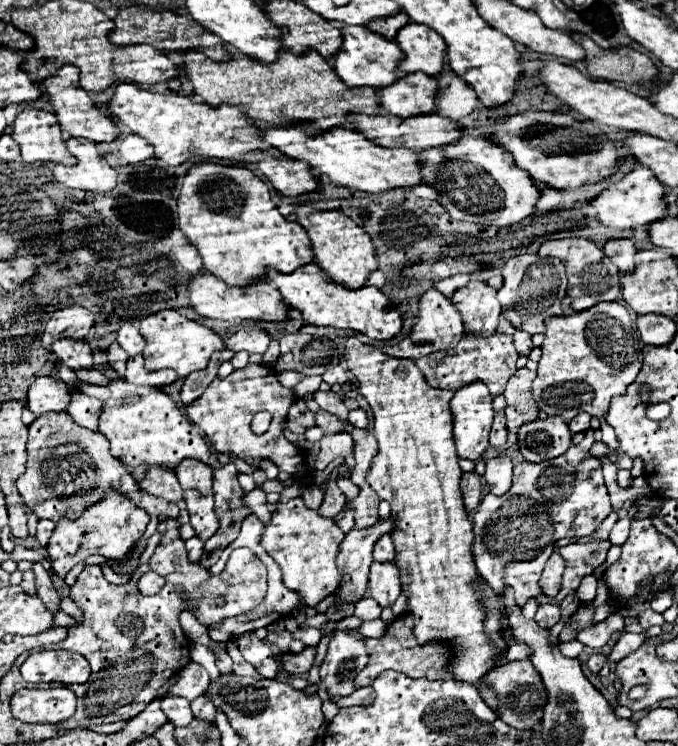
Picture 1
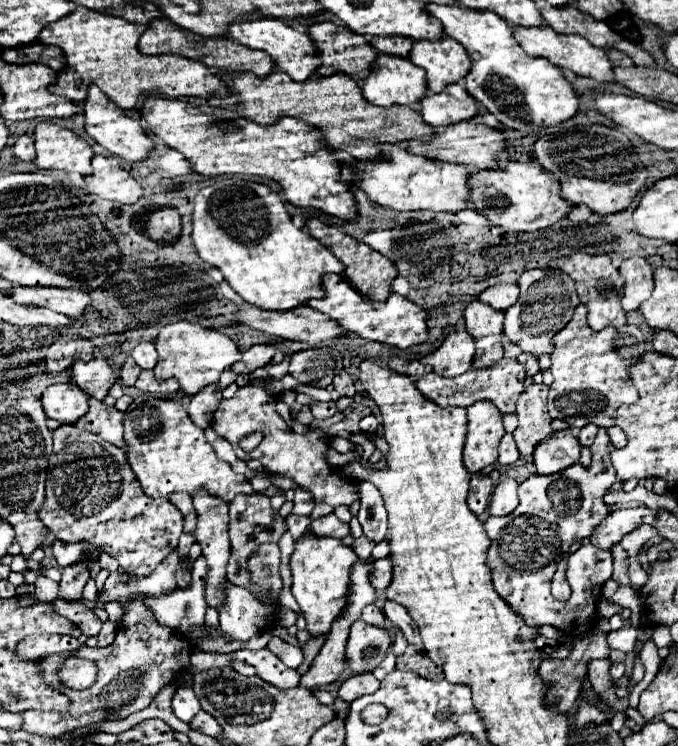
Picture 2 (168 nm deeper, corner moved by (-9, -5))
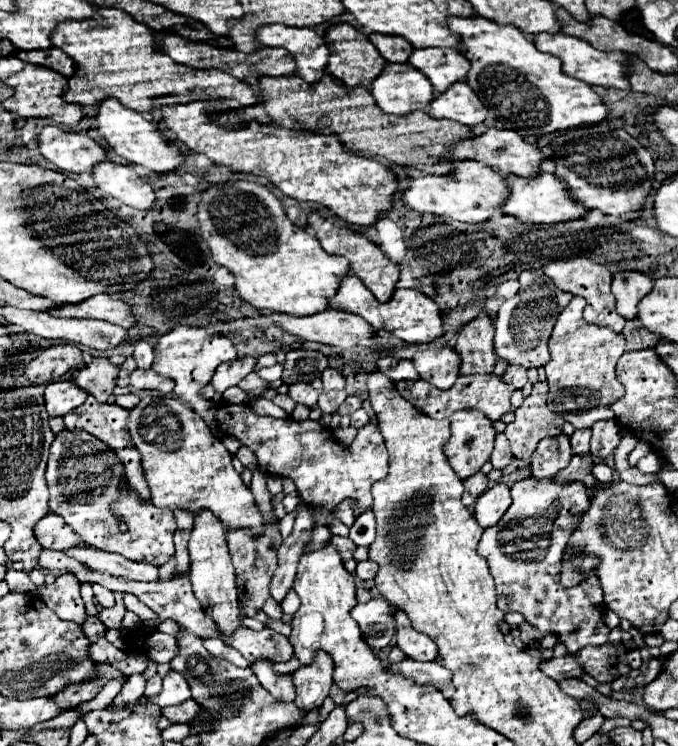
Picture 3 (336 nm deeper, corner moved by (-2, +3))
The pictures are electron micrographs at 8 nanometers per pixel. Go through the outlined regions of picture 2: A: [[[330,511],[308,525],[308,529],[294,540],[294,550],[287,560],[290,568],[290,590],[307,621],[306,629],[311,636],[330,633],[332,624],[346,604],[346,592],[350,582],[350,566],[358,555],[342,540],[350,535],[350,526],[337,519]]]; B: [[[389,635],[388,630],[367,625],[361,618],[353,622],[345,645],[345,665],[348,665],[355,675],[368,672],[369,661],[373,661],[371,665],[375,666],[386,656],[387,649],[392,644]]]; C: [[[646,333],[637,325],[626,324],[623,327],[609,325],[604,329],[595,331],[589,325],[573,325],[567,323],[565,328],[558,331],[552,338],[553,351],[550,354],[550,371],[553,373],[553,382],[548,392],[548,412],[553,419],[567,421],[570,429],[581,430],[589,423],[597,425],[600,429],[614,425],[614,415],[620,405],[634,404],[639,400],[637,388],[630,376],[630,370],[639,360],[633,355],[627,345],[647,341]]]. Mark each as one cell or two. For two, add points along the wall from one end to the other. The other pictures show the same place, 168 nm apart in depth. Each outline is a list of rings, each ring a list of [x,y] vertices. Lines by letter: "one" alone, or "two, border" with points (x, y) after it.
A: two, border (308, 527), (315, 534), (332, 535), (341, 540)
B: one
C: one

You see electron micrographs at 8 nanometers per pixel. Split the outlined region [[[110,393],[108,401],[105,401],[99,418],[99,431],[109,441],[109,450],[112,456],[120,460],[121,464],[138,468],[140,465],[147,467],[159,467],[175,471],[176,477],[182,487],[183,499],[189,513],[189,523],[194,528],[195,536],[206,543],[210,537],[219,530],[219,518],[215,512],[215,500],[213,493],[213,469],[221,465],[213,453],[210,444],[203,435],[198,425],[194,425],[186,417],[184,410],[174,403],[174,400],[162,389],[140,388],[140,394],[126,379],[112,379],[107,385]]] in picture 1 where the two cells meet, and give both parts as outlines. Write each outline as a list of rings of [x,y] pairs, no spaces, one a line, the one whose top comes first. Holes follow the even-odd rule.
[[[112,379],[107,385],[110,393],[99,418],[99,431],[109,441],[112,456],[121,464],[138,468],[140,465],[175,471],[184,459],[199,460],[209,469],[221,465],[198,425],[186,417],[184,410],[162,389],[140,388],[140,394],[126,379]]]
[[[184,459],[175,468],[195,536],[206,543],[219,530],[213,493],[213,469],[199,460]]]

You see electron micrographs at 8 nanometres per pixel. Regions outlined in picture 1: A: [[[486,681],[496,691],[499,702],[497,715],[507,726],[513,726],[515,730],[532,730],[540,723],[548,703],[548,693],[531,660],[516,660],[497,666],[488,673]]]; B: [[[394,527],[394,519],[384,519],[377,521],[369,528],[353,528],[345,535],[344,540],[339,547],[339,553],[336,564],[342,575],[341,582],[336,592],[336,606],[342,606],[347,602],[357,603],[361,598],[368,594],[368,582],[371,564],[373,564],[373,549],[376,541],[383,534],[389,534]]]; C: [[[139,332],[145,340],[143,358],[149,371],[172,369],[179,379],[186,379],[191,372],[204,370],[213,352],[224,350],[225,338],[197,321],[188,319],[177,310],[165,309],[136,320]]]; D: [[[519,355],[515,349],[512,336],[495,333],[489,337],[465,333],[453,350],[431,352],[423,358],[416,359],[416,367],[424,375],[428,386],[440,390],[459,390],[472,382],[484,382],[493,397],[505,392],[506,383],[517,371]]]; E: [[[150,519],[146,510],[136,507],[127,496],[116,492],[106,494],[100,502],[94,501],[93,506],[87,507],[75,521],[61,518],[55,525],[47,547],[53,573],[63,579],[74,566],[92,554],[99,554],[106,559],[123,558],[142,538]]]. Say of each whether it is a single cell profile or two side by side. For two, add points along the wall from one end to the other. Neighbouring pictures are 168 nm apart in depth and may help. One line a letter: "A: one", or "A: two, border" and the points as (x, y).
A: one
B: one
C: one
D: one
E: one

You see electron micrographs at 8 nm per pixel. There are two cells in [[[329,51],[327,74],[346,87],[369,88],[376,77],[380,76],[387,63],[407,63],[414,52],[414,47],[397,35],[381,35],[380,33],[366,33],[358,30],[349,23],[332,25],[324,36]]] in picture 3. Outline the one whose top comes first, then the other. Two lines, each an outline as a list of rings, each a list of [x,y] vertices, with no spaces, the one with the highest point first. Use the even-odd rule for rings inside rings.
[[[349,23],[332,25],[324,36],[329,51],[327,74],[331,74],[335,80],[346,85],[346,87],[369,88],[376,77],[380,76],[387,61],[380,55],[378,49],[368,40],[367,33],[358,30]]]
[[[371,32],[367,33],[367,37],[387,63],[407,63],[414,52],[414,47],[397,35],[381,35]]]

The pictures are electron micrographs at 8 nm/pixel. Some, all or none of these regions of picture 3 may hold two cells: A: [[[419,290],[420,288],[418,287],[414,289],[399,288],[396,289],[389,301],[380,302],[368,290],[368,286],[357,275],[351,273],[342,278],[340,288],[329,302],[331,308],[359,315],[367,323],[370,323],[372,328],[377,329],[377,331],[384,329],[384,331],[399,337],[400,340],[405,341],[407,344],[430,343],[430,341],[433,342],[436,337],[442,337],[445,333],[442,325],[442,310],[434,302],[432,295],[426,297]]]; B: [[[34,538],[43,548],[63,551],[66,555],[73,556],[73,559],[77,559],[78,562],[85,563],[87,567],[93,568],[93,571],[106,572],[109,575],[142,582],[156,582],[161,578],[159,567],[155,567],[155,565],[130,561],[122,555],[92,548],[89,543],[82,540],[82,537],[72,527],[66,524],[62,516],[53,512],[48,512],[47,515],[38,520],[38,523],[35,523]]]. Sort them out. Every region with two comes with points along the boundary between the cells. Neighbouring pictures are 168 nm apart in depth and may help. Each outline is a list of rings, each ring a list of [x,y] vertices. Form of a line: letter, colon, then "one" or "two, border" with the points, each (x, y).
A: one
B: two, border (90, 547), (66, 549), (63, 551)

